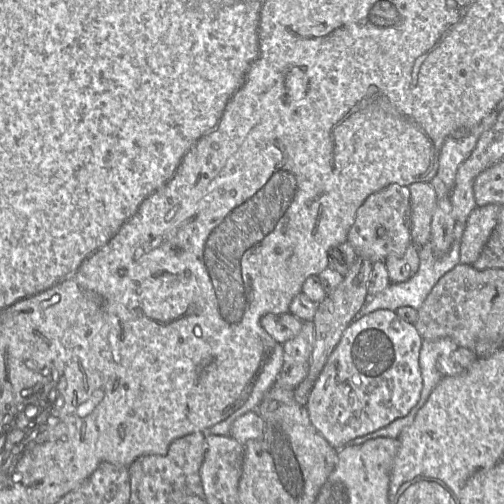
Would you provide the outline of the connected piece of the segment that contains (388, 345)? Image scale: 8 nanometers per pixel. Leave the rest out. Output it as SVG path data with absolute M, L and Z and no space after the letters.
M379 309L354 319L314 381L306 403L311 424L331 446L341 449L349 441L408 415L418 403L423 387L419 365L422 340L415 325L392 310Z

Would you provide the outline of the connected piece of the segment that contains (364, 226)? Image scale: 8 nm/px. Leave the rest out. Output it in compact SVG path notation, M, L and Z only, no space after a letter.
M397 183L369 195L357 209L349 229L348 241L359 257L372 263L385 261L387 257L402 257L412 243L410 229L410 191L408 186Z

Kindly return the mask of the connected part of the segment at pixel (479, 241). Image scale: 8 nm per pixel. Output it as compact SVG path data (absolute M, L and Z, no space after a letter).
M499 204L476 206L464 223L459 244L461 264L473 264L495 228L500 211Z

